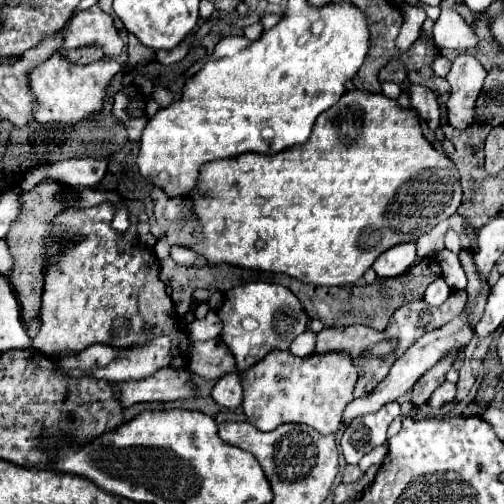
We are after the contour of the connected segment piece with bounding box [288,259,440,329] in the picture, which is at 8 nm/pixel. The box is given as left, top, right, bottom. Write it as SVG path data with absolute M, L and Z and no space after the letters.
M424 259L418 265L412 265L406 273L394 279L376 279L372 285L350 285L350 287L336 287L324 289L316 285L304 285L290 277L288 289L300 299L310 319L320 319L326 327L344 327L344 325L370 325L374 329L384 329L392 317L392 313L410 301L418 301L424 297L426 285L440 277L440 267L436 259Z

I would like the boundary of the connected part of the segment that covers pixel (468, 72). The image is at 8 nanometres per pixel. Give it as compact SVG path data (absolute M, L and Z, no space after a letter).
M458 55L452 63L450 73L446 75L452 85L452 97L448 101L448 121L450 125L464 129L472 123L474 103L482 89L486 77L486 69L472 55Z

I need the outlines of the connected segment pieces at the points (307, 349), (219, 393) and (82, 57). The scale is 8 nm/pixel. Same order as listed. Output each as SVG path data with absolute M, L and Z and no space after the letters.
M306 329L294 343L292 347L288 349L292 355L298 355L298 357L308 357L314 353L314 333L310 329Z
M228 373L220 377L220 381L212 389L212 397L222 407L238 407L242 403L242 385L238 373Z
M82 47L82 49L74 49L74 51L66 51L66 57L70 63L84 63L90 65L96 59L102 59L104 53L100 47Z

